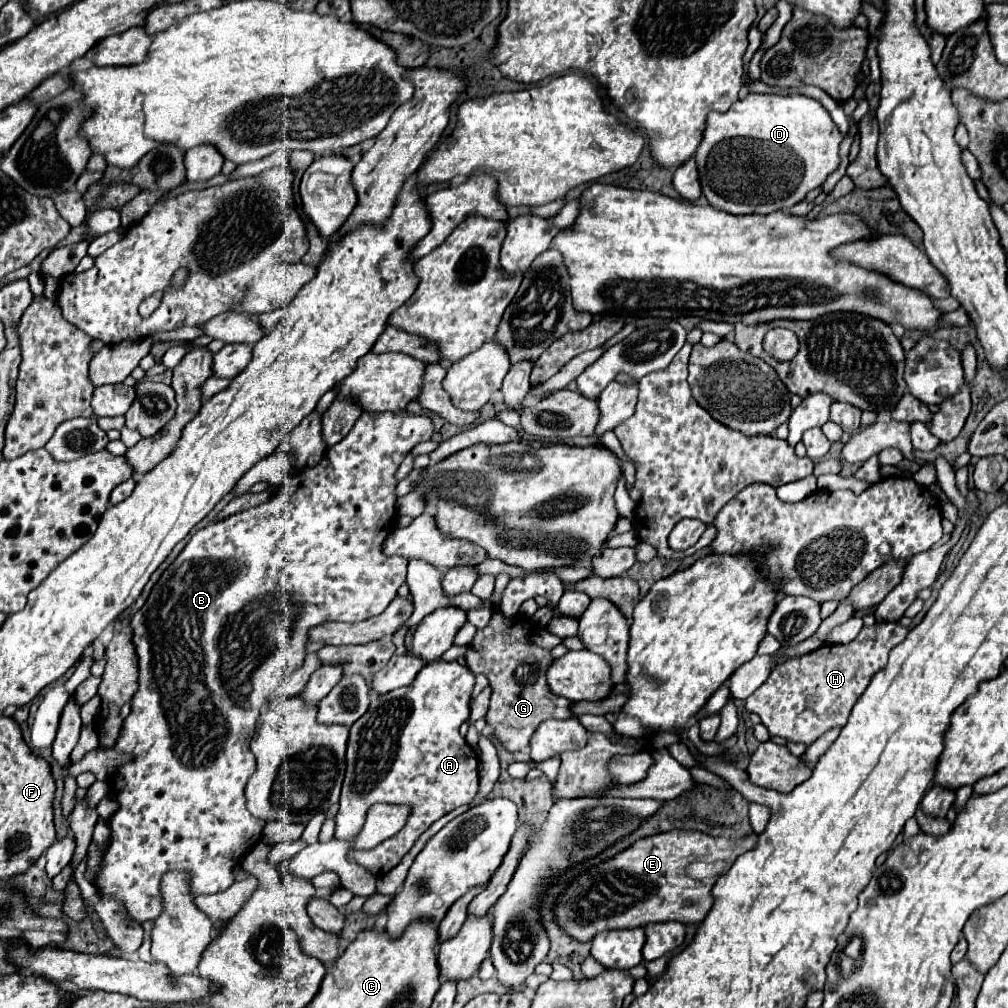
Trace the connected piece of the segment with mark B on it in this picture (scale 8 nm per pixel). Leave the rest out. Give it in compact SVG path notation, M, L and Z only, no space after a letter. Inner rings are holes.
M363 411L359 421L353 425L349 435L341 439L339 443L331 445L319 465L299 469L295 471L297 475L287 477L287 481L277 489L275 495L271 495L265 503L235 513L223 521L217 521L213 525L207 525L205 529L199 529L185 549L179 553L179 557L167 567L167 571L161 575L161 579L155 583L151 589L151 595L147 603L133 615L131 627L133 627L133 641L135 649L139 655L139 689L131 701L133 711L125 719L125 727L121 731L119 741L115 743L115 751L123 751L135 757L135 761L123 765L115 775L107 779L109 791L117 797L119 809L115 811L115 817L111 817L111 845L109 851L105 853L103 867L99 873L99 889L111 897L119 897L119 901L125 901L127 911L135 921L151 921L159 915L161 909L161 897L159 897L159 881L163 871L171 869L185 869L193 873L191 885L193 885L193 895L203 895L203 893L219 893L225 891L233 883L233 867L239 865L239 857L247 851L249 843L255 845L255 841L261 839L265 821L253 817L247 807L245 807L245 783L247 777L255 769L255 757L249 749L251 735L255 733L255 723L259 717L259 707L271 699L275 689L281 685L281 681L291 675L305 657L305 647L307 647L307 637L309 629L323 625L327 621L365 621L369 617L375 617L387 609L387 605L397 597L399 587L405 583L407 577L407 559L403 557L387 557L383 553L383 541L387 535L397 527L397 511L395 511L395 501L397 501L397 479L395 473L405 459L405 455L421 441L429 441L433 437L433 421L429 415L411 415L411 413L367 413ZM189 697L197 697L197 705L183 705Z

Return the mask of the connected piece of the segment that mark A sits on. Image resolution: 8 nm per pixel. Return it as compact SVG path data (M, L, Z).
M435 659L423 665L409 687L399 687L373 699L367 713L353 723L335 837L353 839L373 803L407 803L413 811L407 825L391 841L383 841L383 845L369 851L351 851L351 861L371 873L391 871L439 817L475 797L479 757L459 735L461 723L469 717L473 685L475 675L465 663Z

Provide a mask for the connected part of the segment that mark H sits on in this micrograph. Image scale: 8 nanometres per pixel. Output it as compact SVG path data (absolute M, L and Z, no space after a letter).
M875 623L871 627L863 627L861 633L847 645L827 643L809 655L783 661L783 665L775 665L769 679L751 697L747 697L745 707L749 709L749 713L757 713L761 717L763 725L769 729L771 735L779 735L779 737L785 737L787 741L811 745L827 729L841 727L847 723L855 701L867 689L871 677L885 667L889 651L897 643L901 643L907 637L907 633L909 633L909 627L903 627L899 623Z

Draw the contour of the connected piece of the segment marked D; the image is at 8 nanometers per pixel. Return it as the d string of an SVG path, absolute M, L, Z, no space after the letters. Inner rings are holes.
M747 93L747 95L745 95L745 97L743 97L743 99L739 99L739 101L737 101L737 103L735 103L735 105L731 105L731 109L729 109L729 111L727 111L727 113L711 113L711 115L709 115L709 117L707 117L707 127L705 127L705 133L703 133L703 141L701 141L701 145L699 145L699 149L697 149L697 155L695 155L695 157L697 157L697 167L699 167L699 173L701 173L701 183L703 183L703 185L701 185L701 187L703 187L703 193L705 193L705 197L707 197L707 201L709 201L709 203L711 203L711 205L713 205L713 207L715 207L715 209L721 209L721 211L727 211L727 213L733 213L733 215L747 215L747 213L773 213L773 211L789 211L789 209L791 209L791 207L793 207L793 205L797 205L797 203L801 203L801 201L803 201L803 199L805 199L805 195L807 195L807 193L809 193L809 191L813 191L813 189L815 189L815 187L819 187L819 185L823 185L823 183L825 183L825 179L827 179L827 177L829 177L829 175L831 175L831 173L833 173L833 171L835 171L835 169L837 169L837 167L839 167L839 161L841 161L841 159L839 159L839 145L841 145L841 141L843 141L843 135L841 135L841 133L839 133L839 129L837 129L837 125L835 125L835 123L833 123L833 119L831 119L831 115L829 115L829 113L827 113L827 109L825 109L825 107L823 107L823 105L821 105L821 103L819 103L819 101L815 101L815 99L811 99L811 97L805 97L805 95L799 95L799 93L795 93L795 95L759 95L759 93ZM717 161L719 161L719 167L721 167L721 165L723 165L723 161L725 161L725 163L727 163L727 167L729 167L729 169L731 169L731 171L733 171L733 173L729 173L729 171L727 171L727 169L723 169L723 171L719 171L719 173L717 173ZM725 175L727 175L727 177L731 177L731 179L733 179L733 181L723 181L723 183L733 183L733 185L731 185L731 187L715 187L715 185L717 185L717 183L719 183L719 181L721 181L721 177L725 177Z

